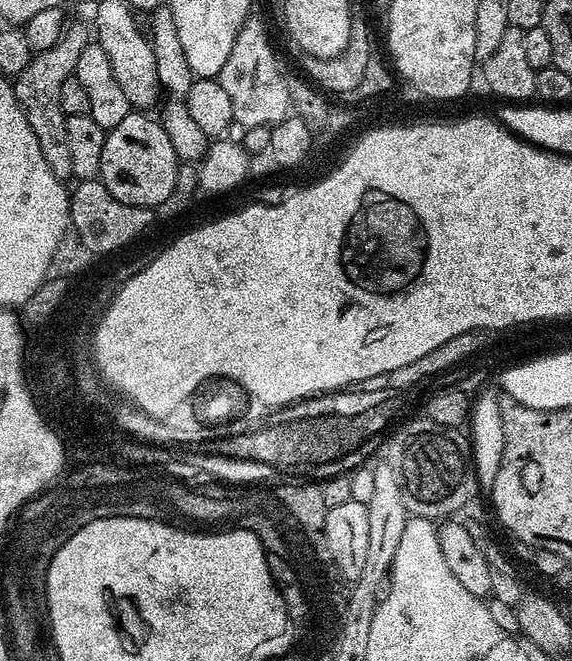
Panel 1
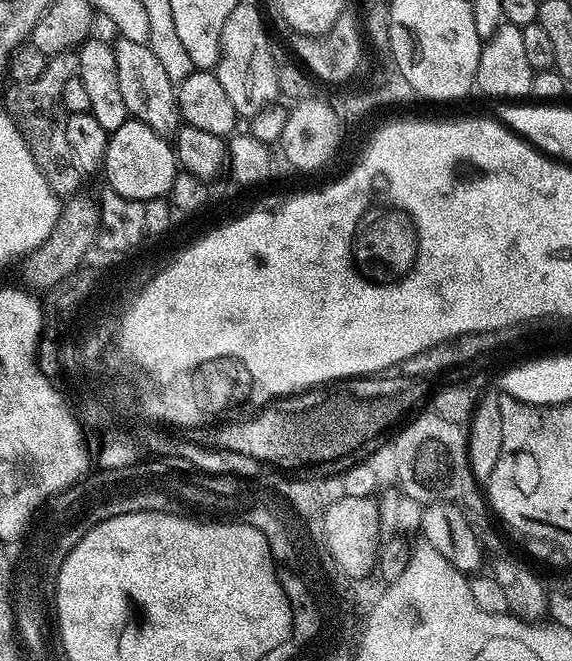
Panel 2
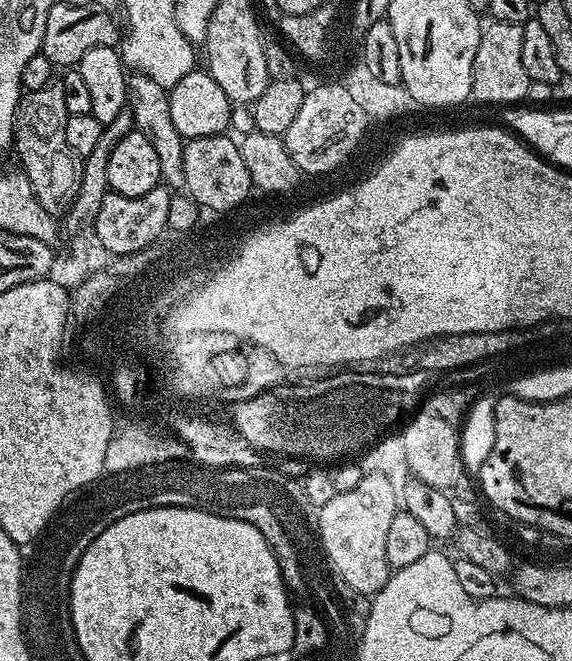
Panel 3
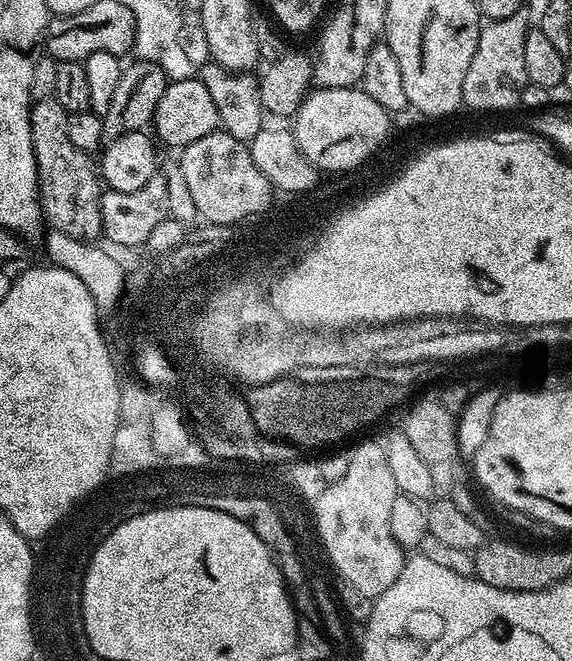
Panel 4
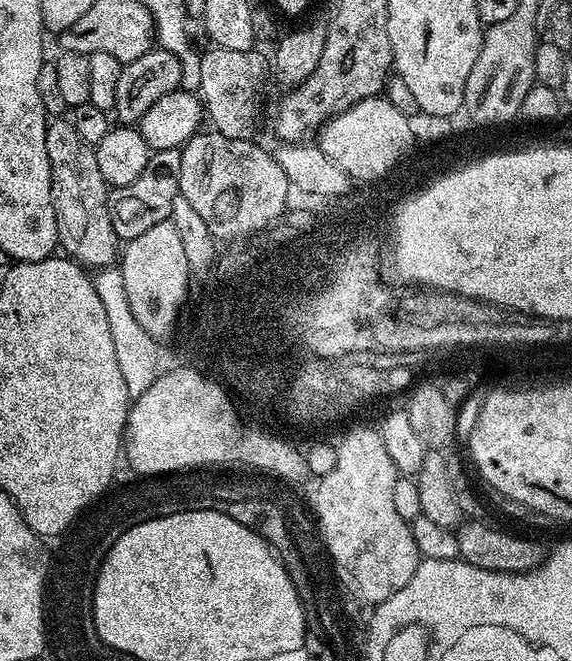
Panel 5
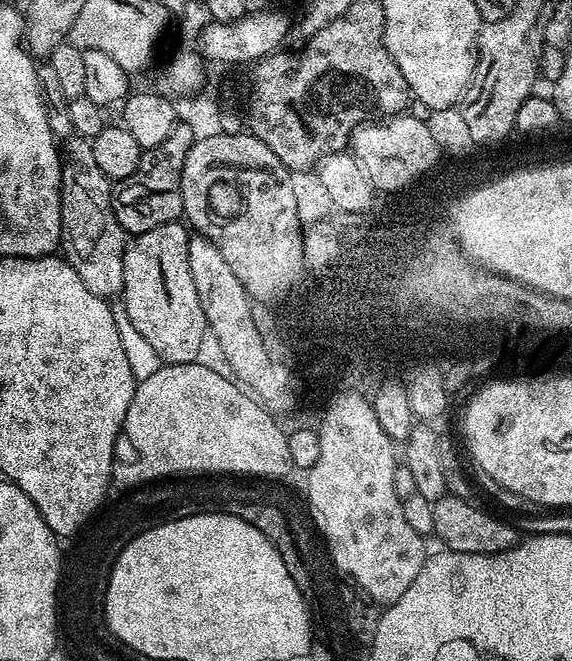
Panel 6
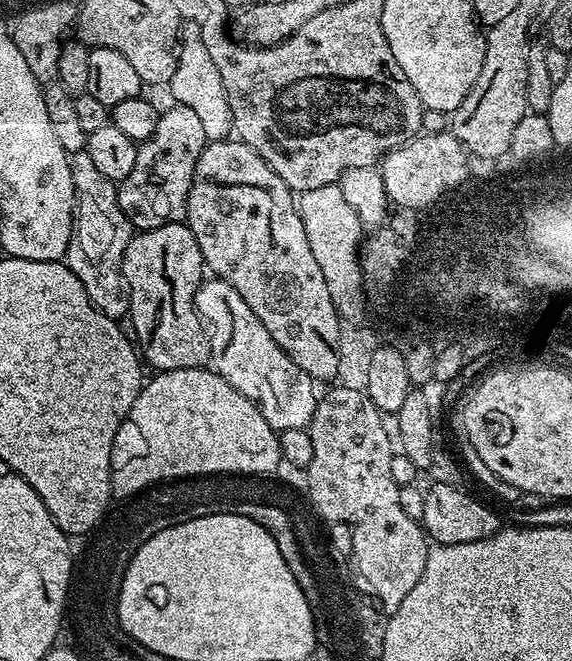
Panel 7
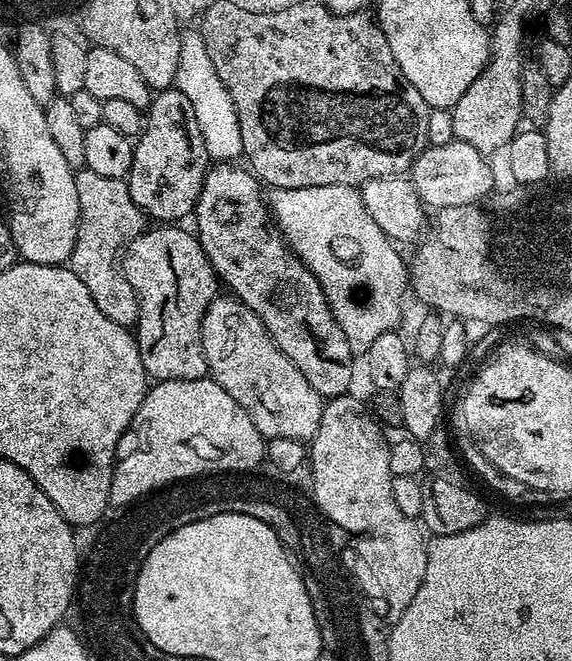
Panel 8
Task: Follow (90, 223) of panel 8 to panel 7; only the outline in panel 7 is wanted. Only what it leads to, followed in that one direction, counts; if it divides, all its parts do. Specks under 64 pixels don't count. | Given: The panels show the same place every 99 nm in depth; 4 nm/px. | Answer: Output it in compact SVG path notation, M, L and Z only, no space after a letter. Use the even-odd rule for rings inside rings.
M87 150L71 153L70 163L76 205L72 211L72 233L66 263L78 282L82 282L82 290L86 290L92 305L111 320L120 322L123 316L125 319L129 315L128 290L120 267L134 229L118 206L117 185L94 167Z

